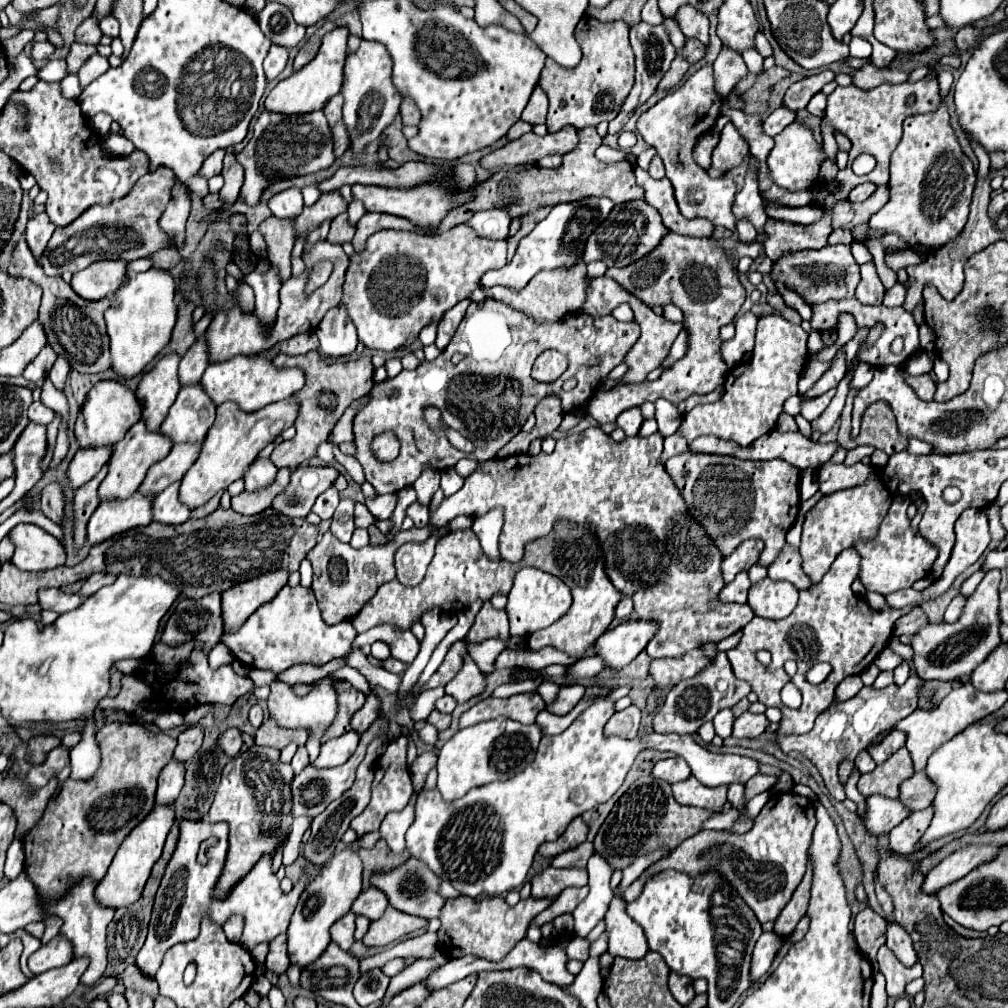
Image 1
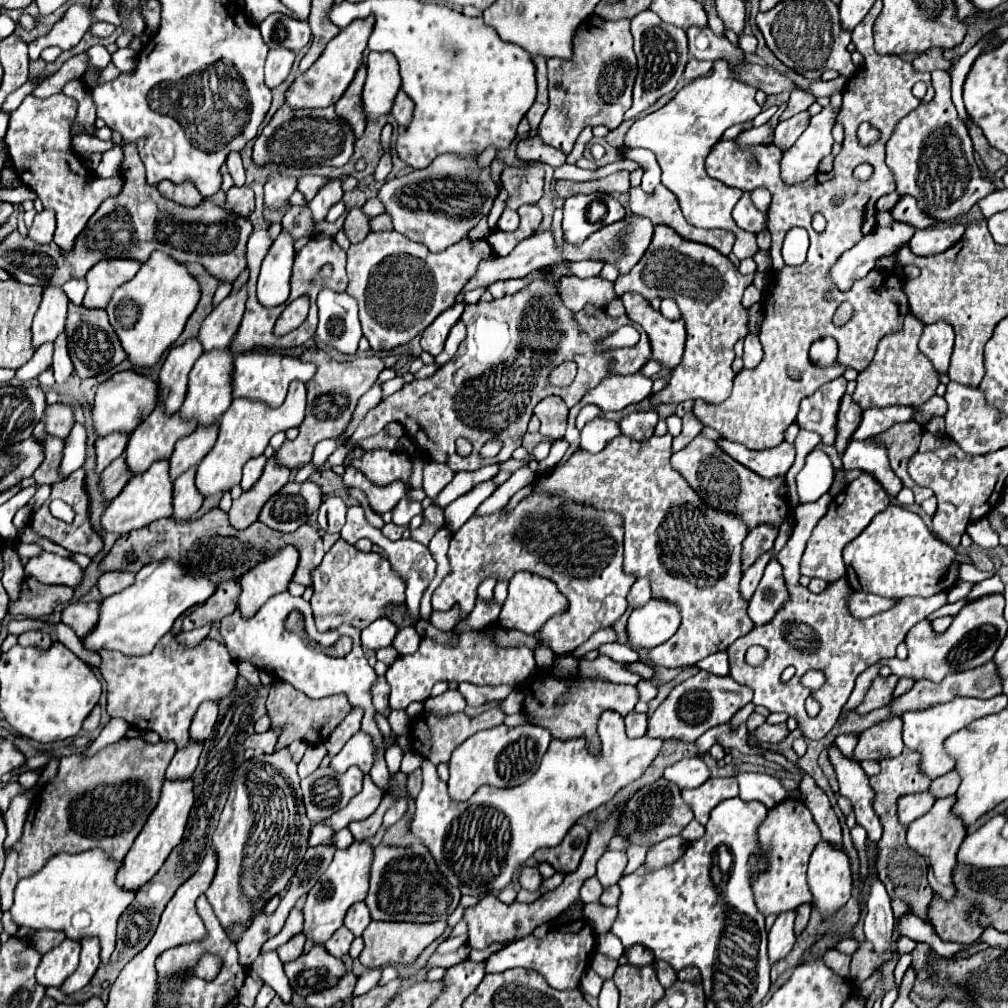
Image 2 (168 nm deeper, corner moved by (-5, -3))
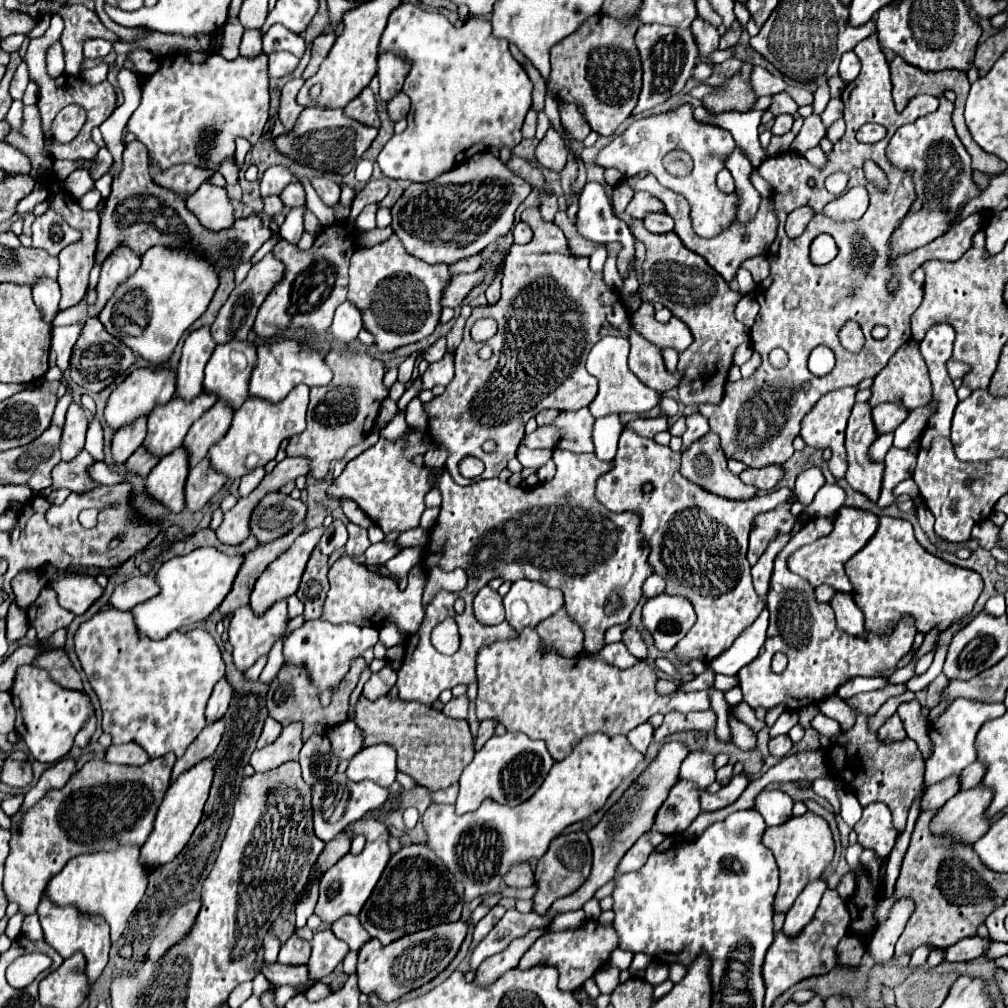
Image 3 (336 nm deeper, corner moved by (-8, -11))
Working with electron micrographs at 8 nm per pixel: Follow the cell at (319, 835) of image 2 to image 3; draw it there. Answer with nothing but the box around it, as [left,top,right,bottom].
[315,819,391,925]

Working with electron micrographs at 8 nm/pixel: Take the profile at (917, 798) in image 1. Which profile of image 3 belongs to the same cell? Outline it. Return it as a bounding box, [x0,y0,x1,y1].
[959,763,983,791]

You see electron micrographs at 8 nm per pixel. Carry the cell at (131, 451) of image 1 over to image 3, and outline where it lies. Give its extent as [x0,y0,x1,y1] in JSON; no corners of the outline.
[143,395,213,459]

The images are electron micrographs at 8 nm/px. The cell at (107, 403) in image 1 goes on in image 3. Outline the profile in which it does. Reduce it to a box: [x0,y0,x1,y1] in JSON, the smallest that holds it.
[105,369,175,431]

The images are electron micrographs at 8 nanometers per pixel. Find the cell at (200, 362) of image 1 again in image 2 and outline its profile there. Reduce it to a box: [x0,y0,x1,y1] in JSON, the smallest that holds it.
[198,285,248,351]

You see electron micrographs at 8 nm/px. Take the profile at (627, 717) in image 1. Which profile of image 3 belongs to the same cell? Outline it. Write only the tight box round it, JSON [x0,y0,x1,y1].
[627,723,653,753]

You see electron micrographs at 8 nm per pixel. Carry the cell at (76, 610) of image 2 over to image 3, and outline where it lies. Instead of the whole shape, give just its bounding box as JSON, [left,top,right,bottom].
[75,609,225,757]

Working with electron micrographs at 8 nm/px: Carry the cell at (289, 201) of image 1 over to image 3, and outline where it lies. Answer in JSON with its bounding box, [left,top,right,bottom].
[261,165,293,197]

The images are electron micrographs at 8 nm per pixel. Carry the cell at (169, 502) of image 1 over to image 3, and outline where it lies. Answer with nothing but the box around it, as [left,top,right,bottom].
[185,459,225,511]

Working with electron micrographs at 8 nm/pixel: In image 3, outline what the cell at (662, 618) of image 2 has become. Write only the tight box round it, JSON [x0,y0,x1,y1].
[643,595,695,651]

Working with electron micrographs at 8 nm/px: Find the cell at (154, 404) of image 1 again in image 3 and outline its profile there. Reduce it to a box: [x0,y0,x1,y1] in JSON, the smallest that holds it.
[177,327,215,401]

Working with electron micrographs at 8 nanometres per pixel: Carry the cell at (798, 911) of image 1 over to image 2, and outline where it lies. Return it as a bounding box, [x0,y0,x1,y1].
[794,905,812,935]

